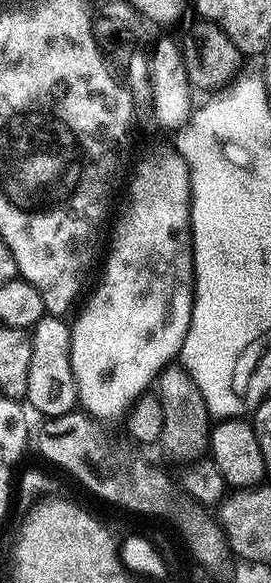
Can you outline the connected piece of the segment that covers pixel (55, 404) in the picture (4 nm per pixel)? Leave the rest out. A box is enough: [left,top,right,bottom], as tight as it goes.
[26,313,77,417]

